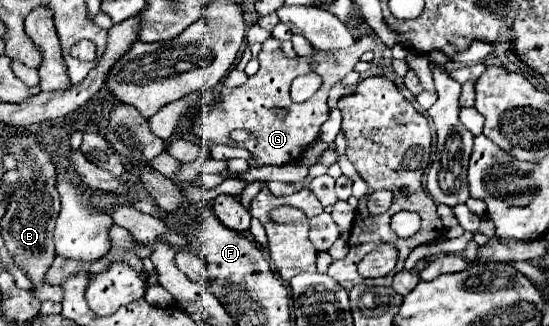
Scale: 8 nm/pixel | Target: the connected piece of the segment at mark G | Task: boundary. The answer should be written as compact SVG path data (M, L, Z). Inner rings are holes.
M364 35L360 39L356 39L348 49L340 49L334 53L318 53L312 59L306 57L298 57L298 59L288 59L282 51L280 51L280 43L270 37L264 41L262 51L258 55L260 61L260 69L256 75L248 77L248 81L242 87L222 87L218 101L202 115L198 115L196 123L194 123L194 133L206 143L226 143L226 145L236 145L228 139L230 131L234 129L246 129L250 131L250 139L242 143L244 149L248 149L252 155L256 157L258 163L255 166L264 165L285 165L300 159L300 155L310 147L310 143L314 143L320 135L320 125L328 119L328 93L334 85L340 83L340 79L350 73L356 63L360 61L360 55L364 51L372 51L374 49L374 39ZM308 71L316 71L322 77L322 85L320 91L314 93L314 97L310 97L304 103L294 103L290 99L290 83L294 77L304 75ZM274 107L284 107L288 109L288 115L284 119L276 119L276 115L272 113Z

